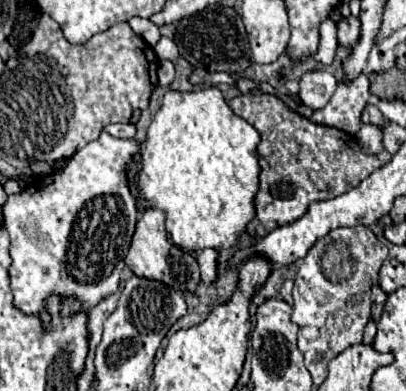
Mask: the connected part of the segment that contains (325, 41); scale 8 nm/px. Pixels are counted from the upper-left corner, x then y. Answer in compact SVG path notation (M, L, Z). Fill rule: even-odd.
M327 19L321 23L321 43L319 43L319 49L317 53L313 55L315 61L323 63L323 65L331 65L333 63L333 57L335 57L335 51L337 51L337 25Z

